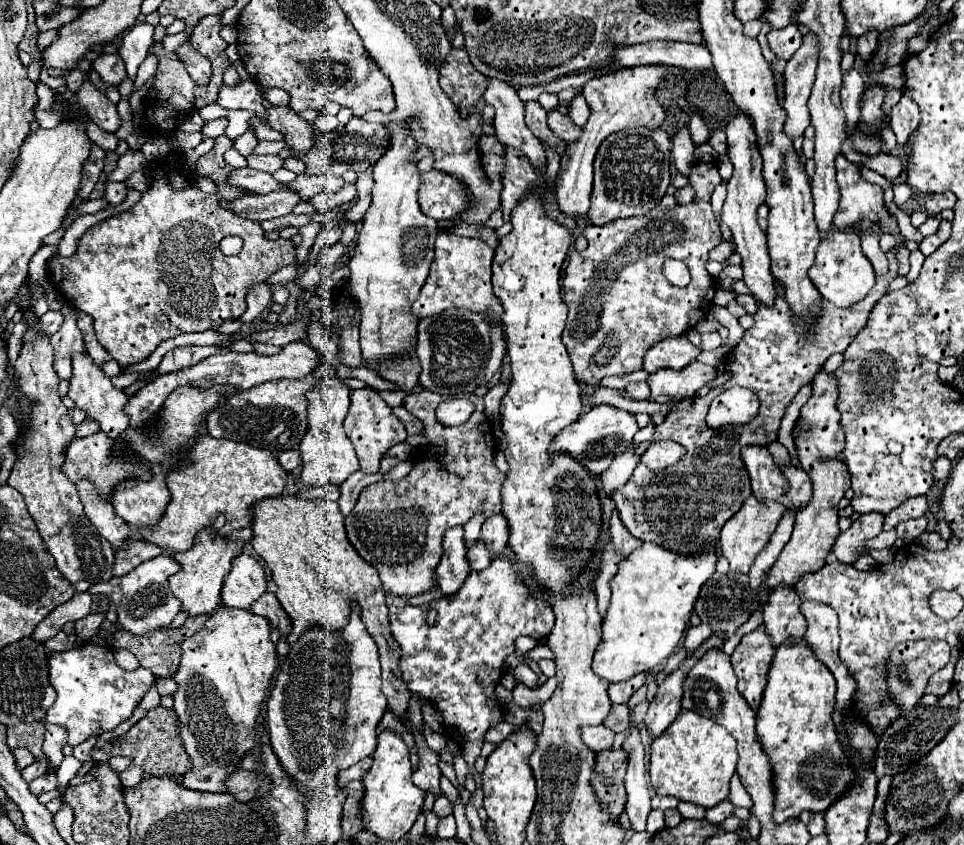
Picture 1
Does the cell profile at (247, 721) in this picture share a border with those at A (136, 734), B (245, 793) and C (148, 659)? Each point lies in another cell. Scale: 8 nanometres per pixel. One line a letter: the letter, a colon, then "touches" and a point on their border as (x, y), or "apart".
A: touches (186, 752)
B: touches (225, 780)
C: touches (184, 641)

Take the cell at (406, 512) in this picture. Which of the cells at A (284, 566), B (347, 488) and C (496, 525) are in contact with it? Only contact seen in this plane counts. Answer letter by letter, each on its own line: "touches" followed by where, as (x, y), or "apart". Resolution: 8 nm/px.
A: touches (363, 558)
B: touches (361, 491)
C: touches (492, 515)

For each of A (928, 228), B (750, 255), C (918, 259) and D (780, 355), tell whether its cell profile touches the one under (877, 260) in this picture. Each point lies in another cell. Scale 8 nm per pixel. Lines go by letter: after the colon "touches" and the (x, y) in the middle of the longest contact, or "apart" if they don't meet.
A: apart
B: apart
C: apart
D: touches (888, 266)

